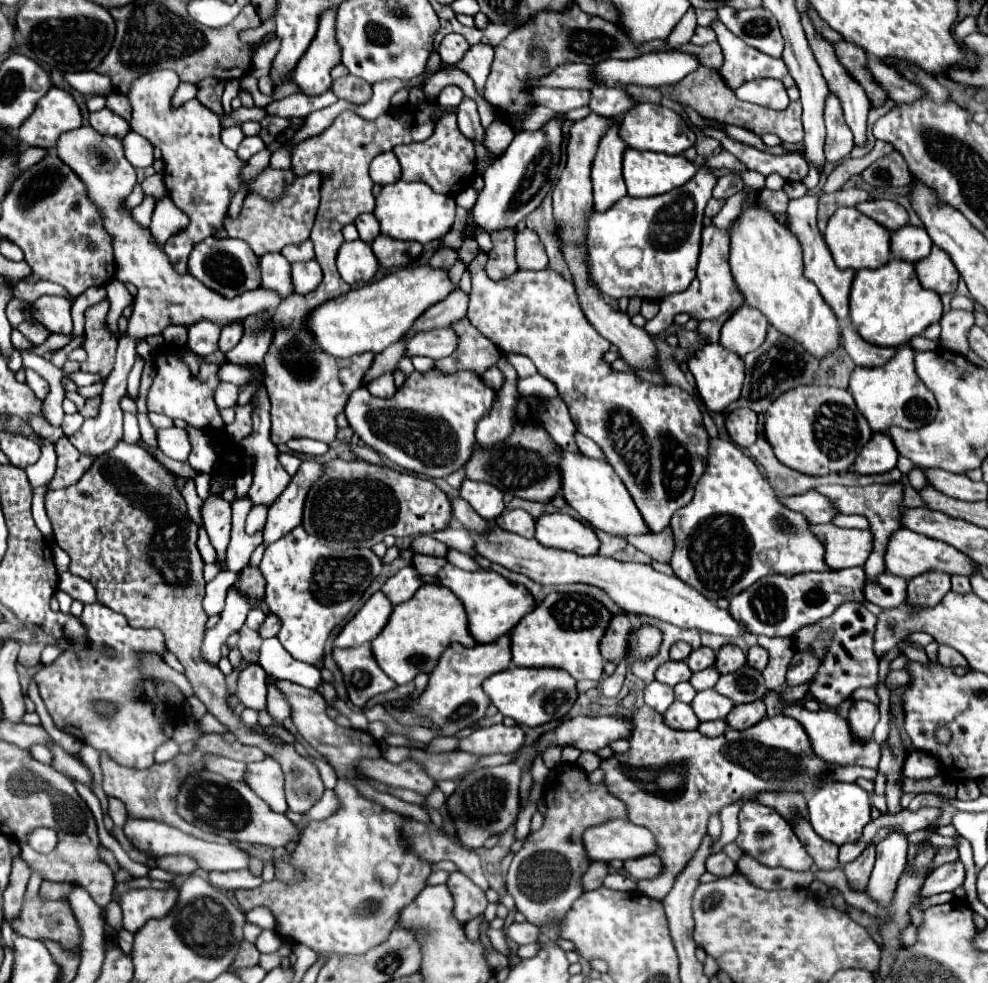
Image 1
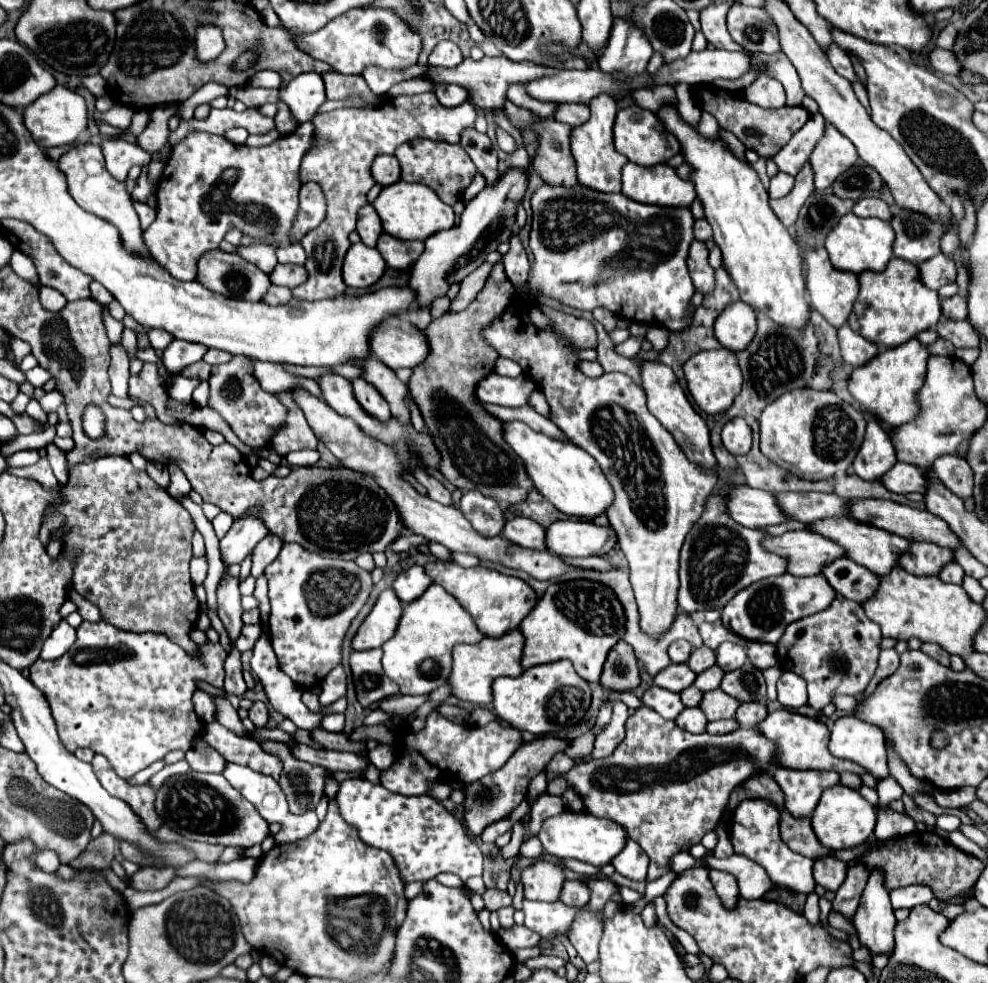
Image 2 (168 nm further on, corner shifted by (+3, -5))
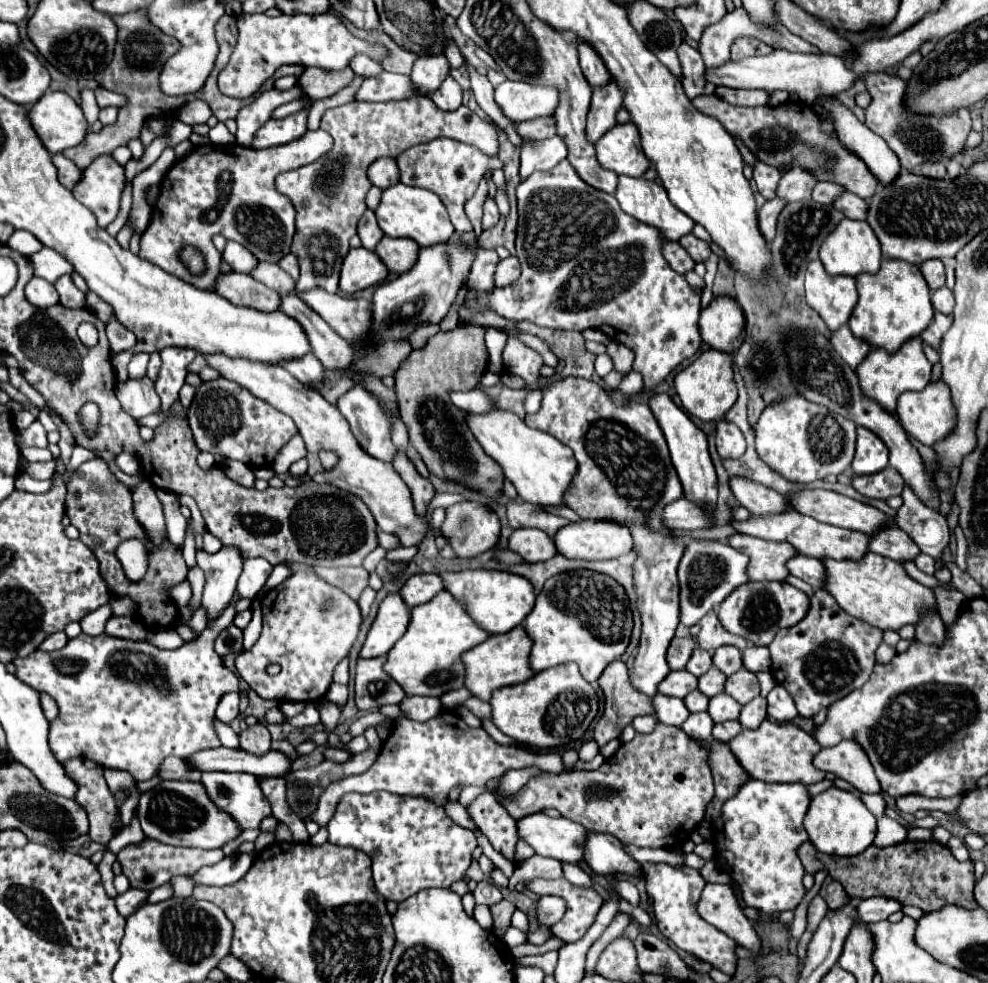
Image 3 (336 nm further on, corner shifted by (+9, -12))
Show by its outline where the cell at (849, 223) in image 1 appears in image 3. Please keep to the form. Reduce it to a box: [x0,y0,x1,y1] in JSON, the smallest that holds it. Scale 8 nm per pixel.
[820,219,882,275]

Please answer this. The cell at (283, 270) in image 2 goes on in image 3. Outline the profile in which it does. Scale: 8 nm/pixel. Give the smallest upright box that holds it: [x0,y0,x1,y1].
[250,261,296,295]

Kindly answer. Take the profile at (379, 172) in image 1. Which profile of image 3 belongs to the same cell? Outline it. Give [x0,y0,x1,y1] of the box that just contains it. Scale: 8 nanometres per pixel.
[368,157,400,189]

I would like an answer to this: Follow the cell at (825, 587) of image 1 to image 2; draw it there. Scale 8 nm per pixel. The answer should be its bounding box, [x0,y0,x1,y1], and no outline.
[722,574,836,644]

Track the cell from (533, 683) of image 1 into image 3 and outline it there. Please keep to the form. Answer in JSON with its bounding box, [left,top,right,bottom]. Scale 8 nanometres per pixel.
[492,663,600,749]

